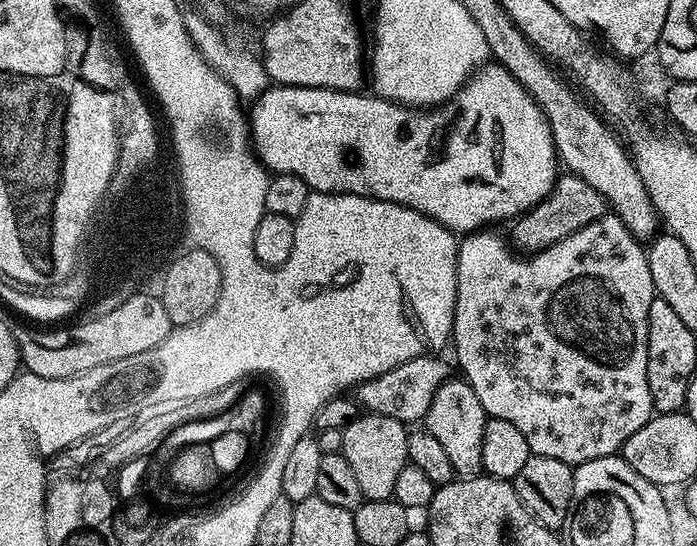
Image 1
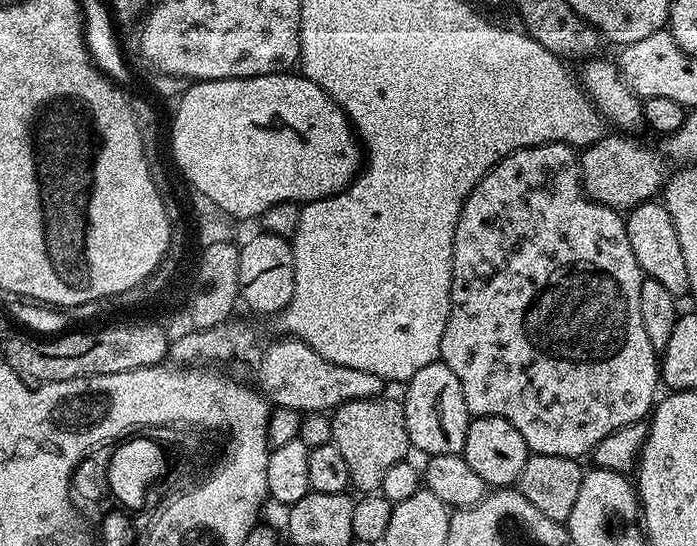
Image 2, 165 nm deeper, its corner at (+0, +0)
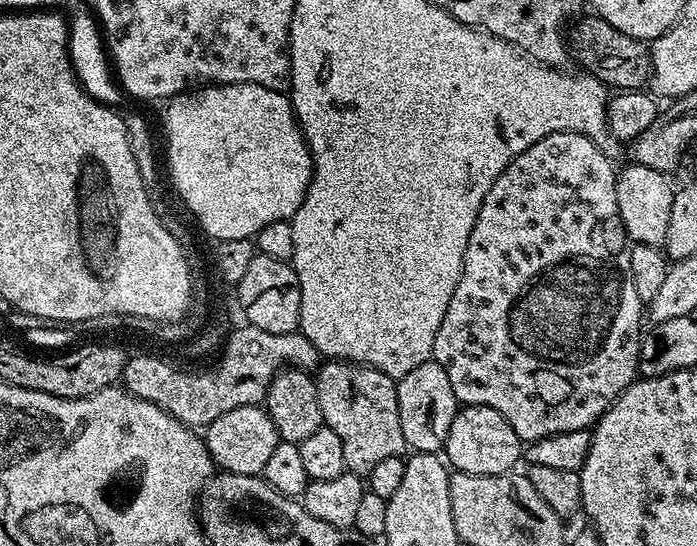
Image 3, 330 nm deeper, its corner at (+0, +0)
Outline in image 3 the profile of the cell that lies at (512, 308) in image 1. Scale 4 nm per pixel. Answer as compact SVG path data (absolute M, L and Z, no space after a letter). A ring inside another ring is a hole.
M555 132L534 142L530 150L518 154L518 158L509 162L494 186L490 186L490 194L486 194L482 210L478 210L474 230L470 230L470 242L466 242L462 274L458 278L458 286L454 286L454 298L450 298L450 306L446 306L442 326L438 326L438 334L434 334L432 359L438 366L442 366L442 370L446 370L446 378L450 378L450 386L457 401L464 406L473 404L498 410L498 414L502 414L502 418L506 418L506 422L514 426L524 442L541 440L570 430L591 429L638 376L642 305L638 290L634 290L634 282L630 278L630 241L618 214L618 172L615 167L612 169L604 151L601 145L586 138L581 132Z

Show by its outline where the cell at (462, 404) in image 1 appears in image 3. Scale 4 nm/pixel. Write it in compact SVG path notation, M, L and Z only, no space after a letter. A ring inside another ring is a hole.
M433 359L426 361L398 381L396 397L405 445L413 453L439 453L450 434L450 422L454 422L458 411L458 401L450 386L450 378L446 378L446 370Z

